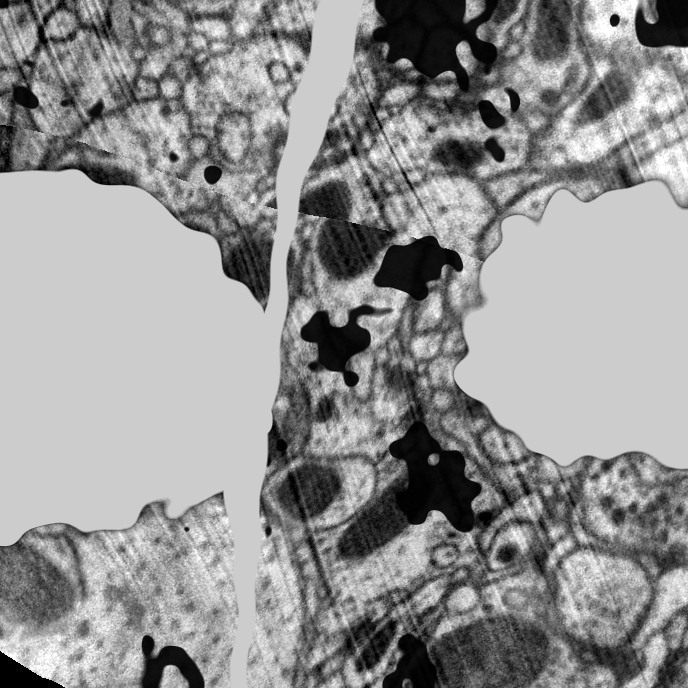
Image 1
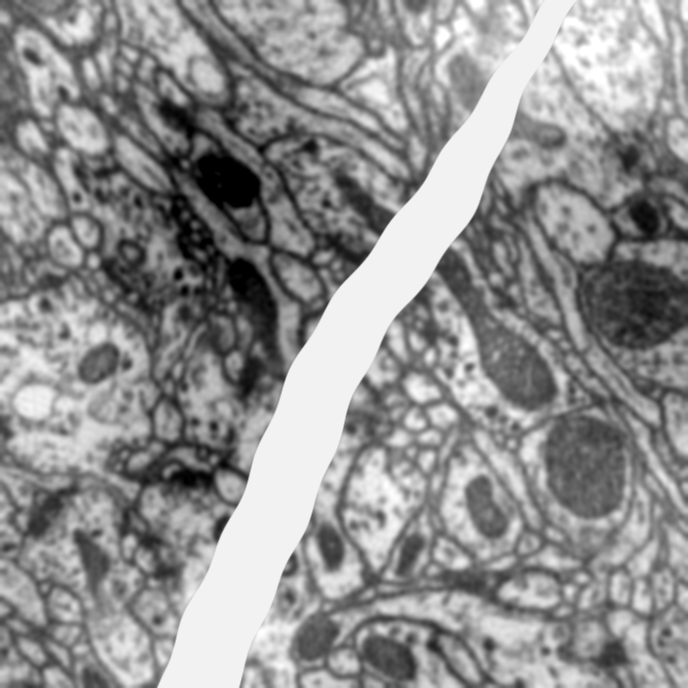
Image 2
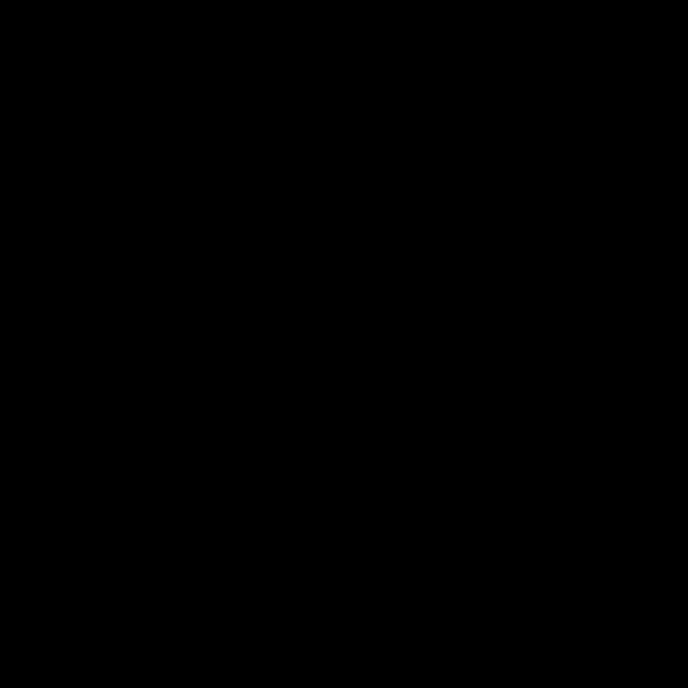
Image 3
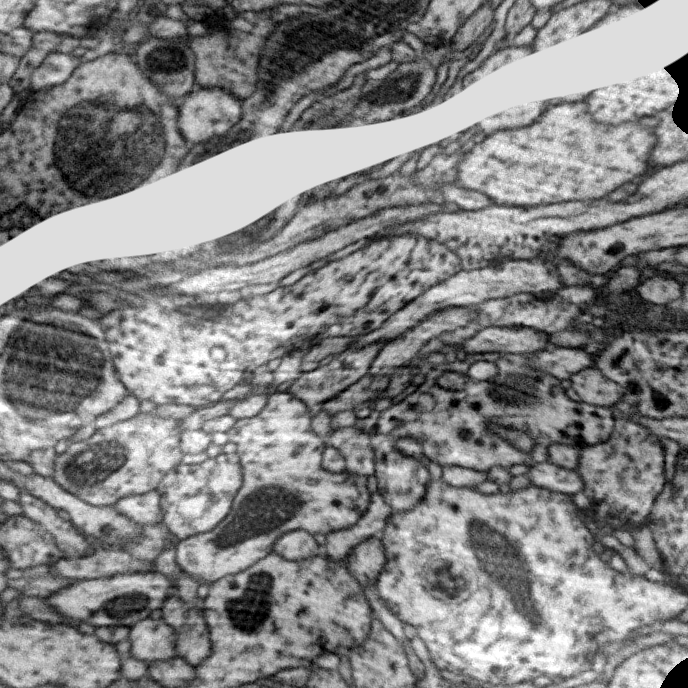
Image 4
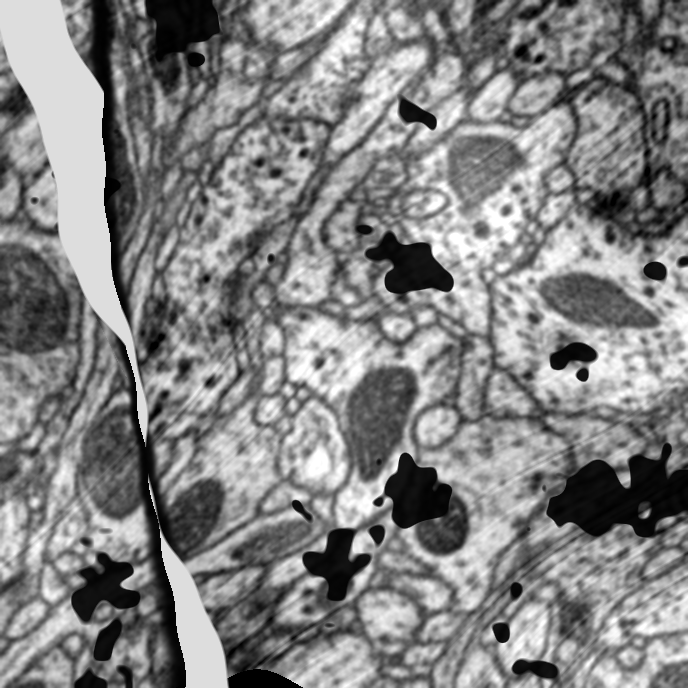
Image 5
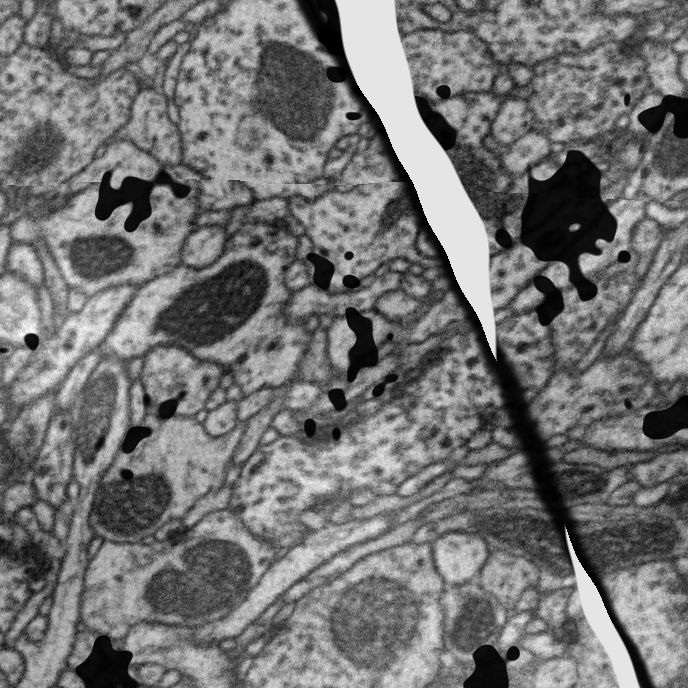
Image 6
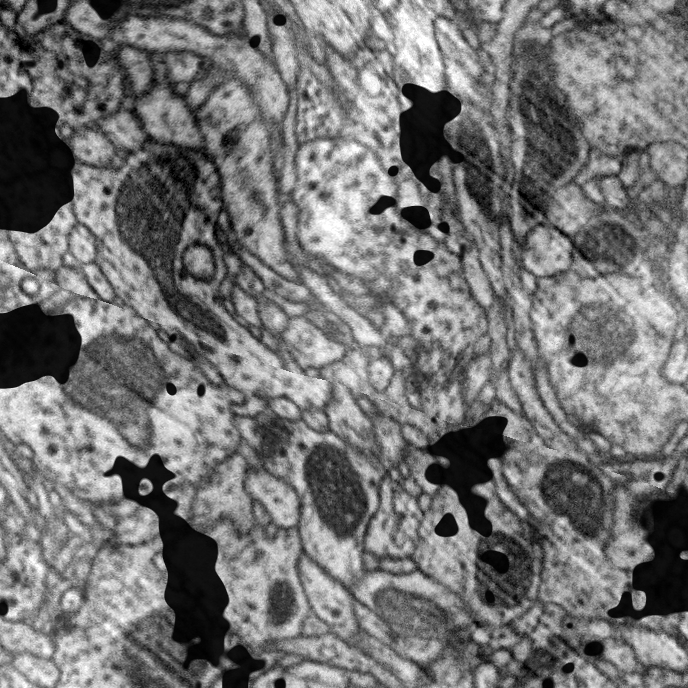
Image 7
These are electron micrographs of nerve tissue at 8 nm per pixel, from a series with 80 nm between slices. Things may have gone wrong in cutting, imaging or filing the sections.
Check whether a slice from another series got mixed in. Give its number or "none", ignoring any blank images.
1

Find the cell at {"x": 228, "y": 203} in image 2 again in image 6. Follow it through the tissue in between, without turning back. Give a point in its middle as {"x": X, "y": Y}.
{"x": 395, "y": 304}

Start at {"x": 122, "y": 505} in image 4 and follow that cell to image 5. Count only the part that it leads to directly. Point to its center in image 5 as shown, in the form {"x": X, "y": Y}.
{"x": 284, "y": 494}

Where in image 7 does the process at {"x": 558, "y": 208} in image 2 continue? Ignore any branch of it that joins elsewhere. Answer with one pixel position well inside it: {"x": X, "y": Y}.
{"x": 545, "y": 252}

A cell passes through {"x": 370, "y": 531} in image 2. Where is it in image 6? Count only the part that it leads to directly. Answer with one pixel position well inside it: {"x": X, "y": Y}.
{"x": 174, "y": 385}

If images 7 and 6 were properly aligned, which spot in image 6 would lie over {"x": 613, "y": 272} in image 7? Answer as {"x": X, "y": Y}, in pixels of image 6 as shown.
{"x": 439, "y": 626}

